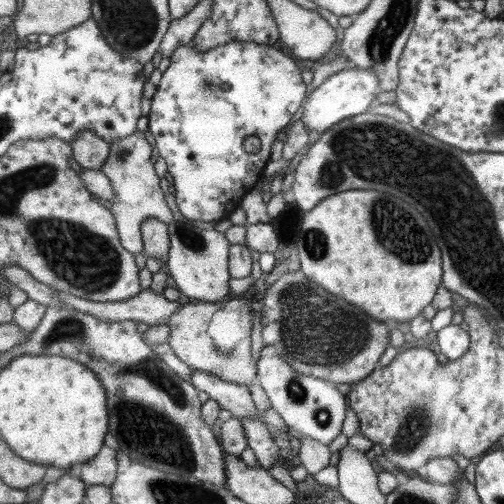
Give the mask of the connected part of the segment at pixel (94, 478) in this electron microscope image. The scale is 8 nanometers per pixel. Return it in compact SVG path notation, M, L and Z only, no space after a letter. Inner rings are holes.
M106 444L100 452L82 464L80 479L86 485L102 485L110 488L116 480L118 470L118 454L110 450Z

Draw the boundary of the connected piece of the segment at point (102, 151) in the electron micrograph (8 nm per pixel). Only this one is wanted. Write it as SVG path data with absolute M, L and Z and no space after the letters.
M82 129L69 144L72 157L83 169L100 169L110 152L110 144L88 129Z

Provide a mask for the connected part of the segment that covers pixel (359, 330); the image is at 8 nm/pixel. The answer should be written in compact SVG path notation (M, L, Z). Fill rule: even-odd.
M302 271L288 272L269 285L259 311L262 312L262 348L274 346L274 352L294 373L320 378L330 384L361 382L378 368L382 353L390 345L390 328L384 322L366 318L356 306L310 282Z

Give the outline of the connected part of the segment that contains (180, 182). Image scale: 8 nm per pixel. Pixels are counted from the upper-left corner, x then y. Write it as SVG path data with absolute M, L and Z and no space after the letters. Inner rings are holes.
M228 42L228 44L216 46L212 50L206 50L206 52L196 50L192 44L178 46L178 48L174 49L174 52L170 56L170 65L162 73L161 81L156 87L156 95L152 97L150 115L147 117L149 120L149 130L154 134L160 158L165 161L167 170L172 175L172 182L174 182L172 190L176 197L178 212L186 217L186 220L218 222L228 219L229 215L238 208L242 196L254 188L254 184L258 182L258 179L263 178L264 168L270 160L271 148L276 135L278 135L280 130L287 129L290 126L293 114L302 106L302 102L304 102L308 85L302 81L300 72L301 70L298 69L298 66L296 66L291 57L273 46L262 46L262 44L256 44L256 42ZM248 136L257 136L260 138L261 148L259 152L248 153L245 150L243 142Z

